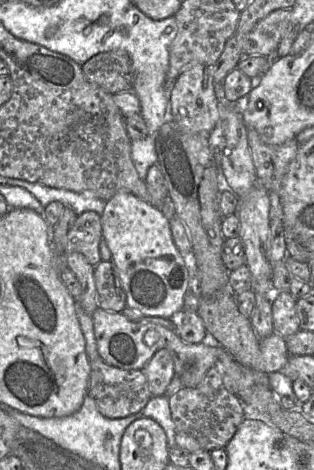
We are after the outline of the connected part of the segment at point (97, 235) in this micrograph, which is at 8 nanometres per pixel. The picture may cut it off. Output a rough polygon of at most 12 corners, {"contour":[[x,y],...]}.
{"contour":[[86,211],[67,233],[66,253],[81,253],[95,267],[101,215]]}

